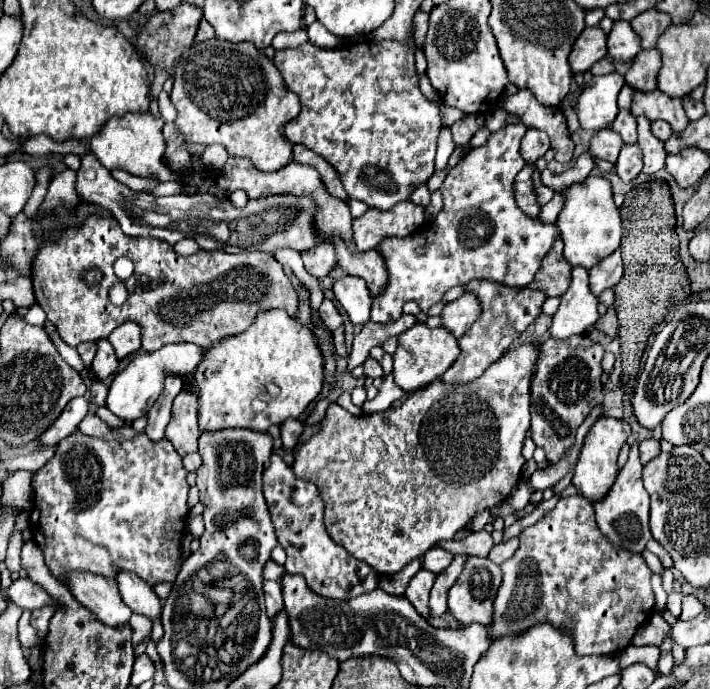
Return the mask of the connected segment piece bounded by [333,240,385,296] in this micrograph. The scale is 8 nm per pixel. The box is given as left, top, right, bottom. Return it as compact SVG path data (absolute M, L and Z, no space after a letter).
M333 240L337 248L337 258L339 266L353 276L359 276L367 282L367 288L371 290L373 296L385 288L385 260L381 260L381 254L377 250L369 252L349 252L345 242Z

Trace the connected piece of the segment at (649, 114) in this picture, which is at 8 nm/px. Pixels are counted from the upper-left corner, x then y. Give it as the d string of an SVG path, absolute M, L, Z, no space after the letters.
M659 90L635 92L633 104L631 104L631 114L645 116L647 120L665 120L671 124L675 134L681 134L689 124L689 118L685 116L681 100L673 100Z

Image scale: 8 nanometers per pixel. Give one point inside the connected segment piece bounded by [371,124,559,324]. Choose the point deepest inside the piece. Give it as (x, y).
(481, 233)

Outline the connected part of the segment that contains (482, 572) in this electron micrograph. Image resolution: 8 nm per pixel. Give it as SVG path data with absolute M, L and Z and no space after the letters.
M471 558L465 566L465 572L457 578L453 588L449 590L449 610L463 624L485 624L489 626L493 620L493 600L497 596L497 588L501 584L501 568L489 558Z

